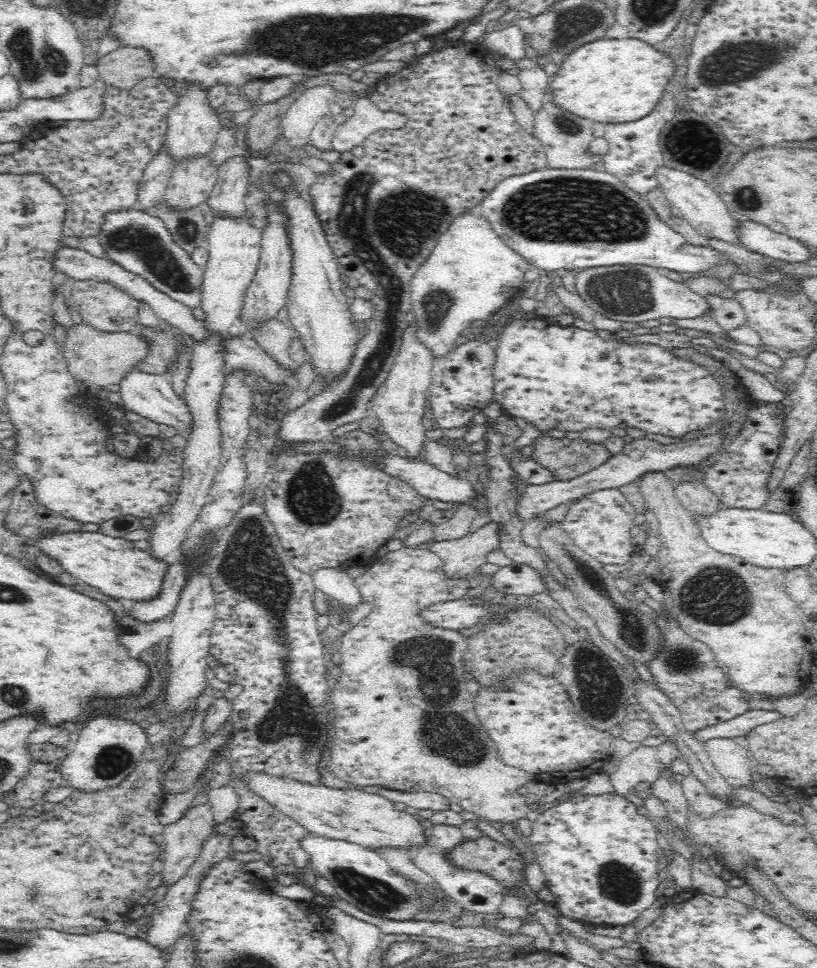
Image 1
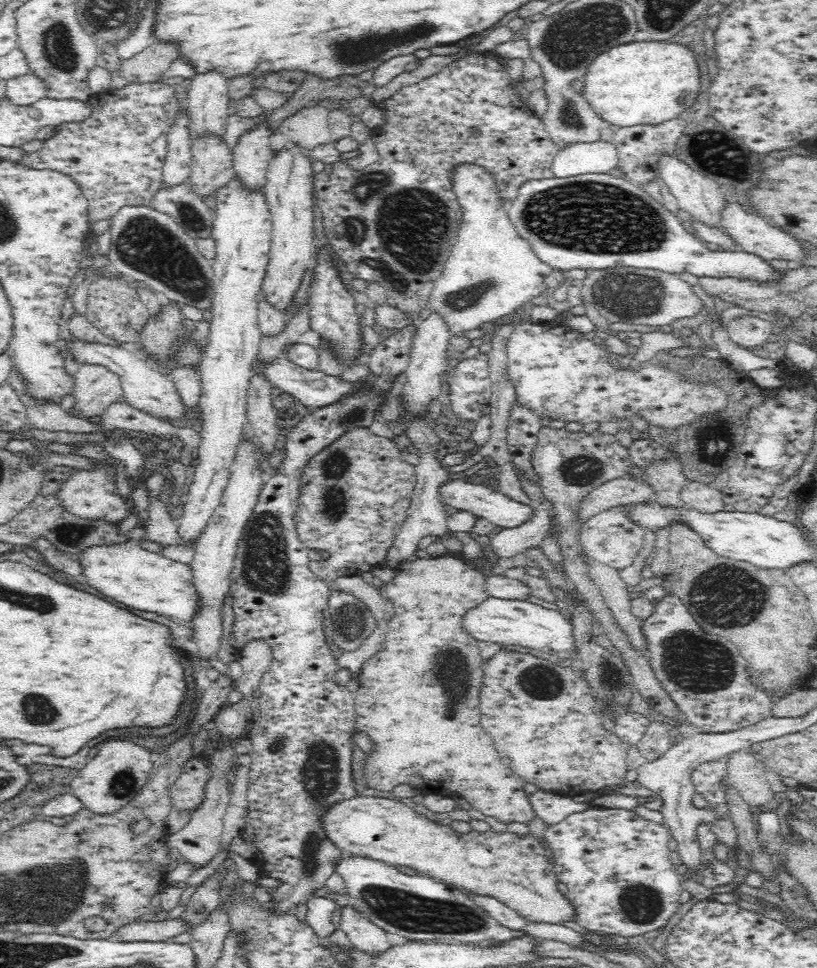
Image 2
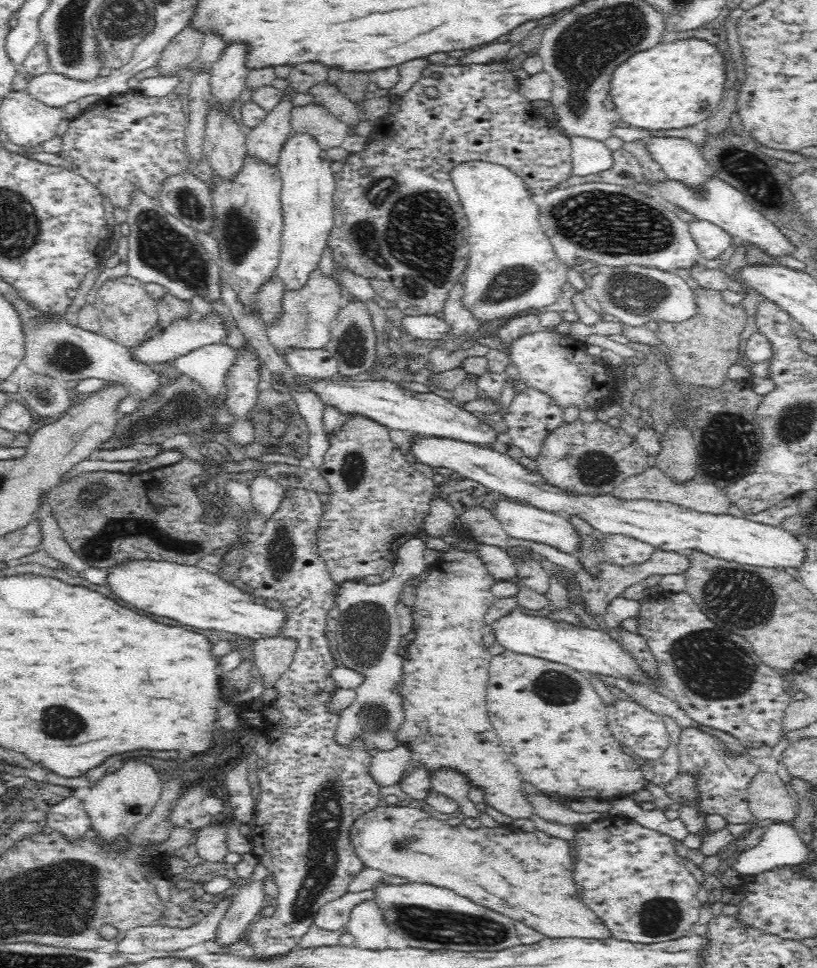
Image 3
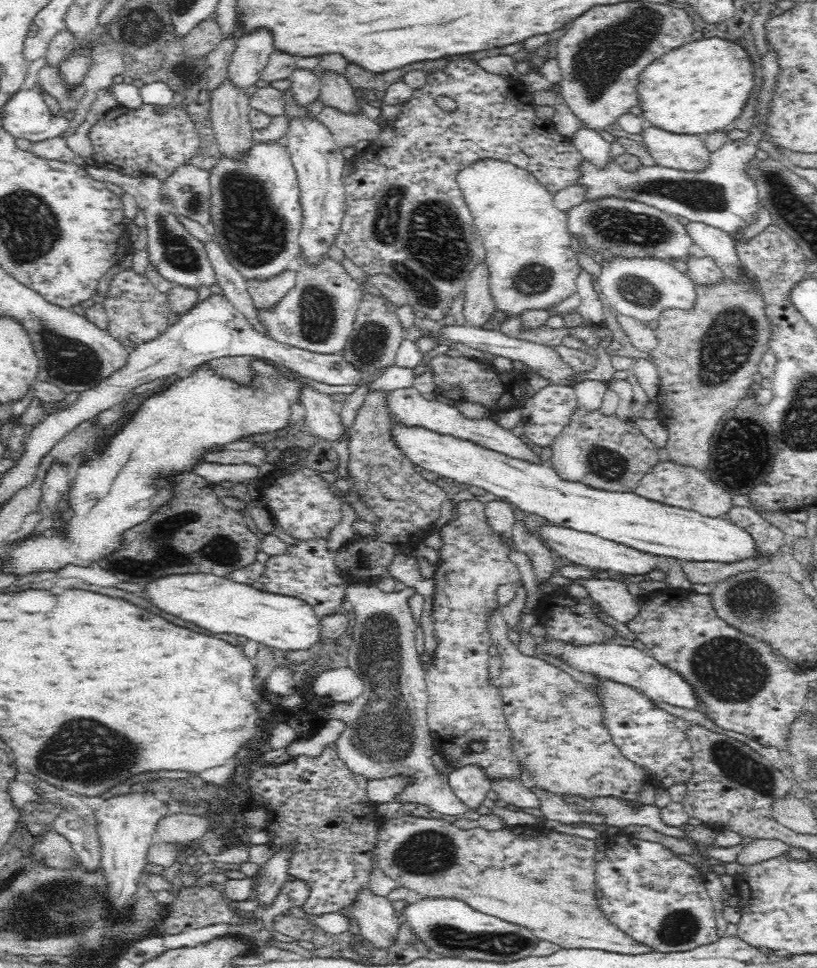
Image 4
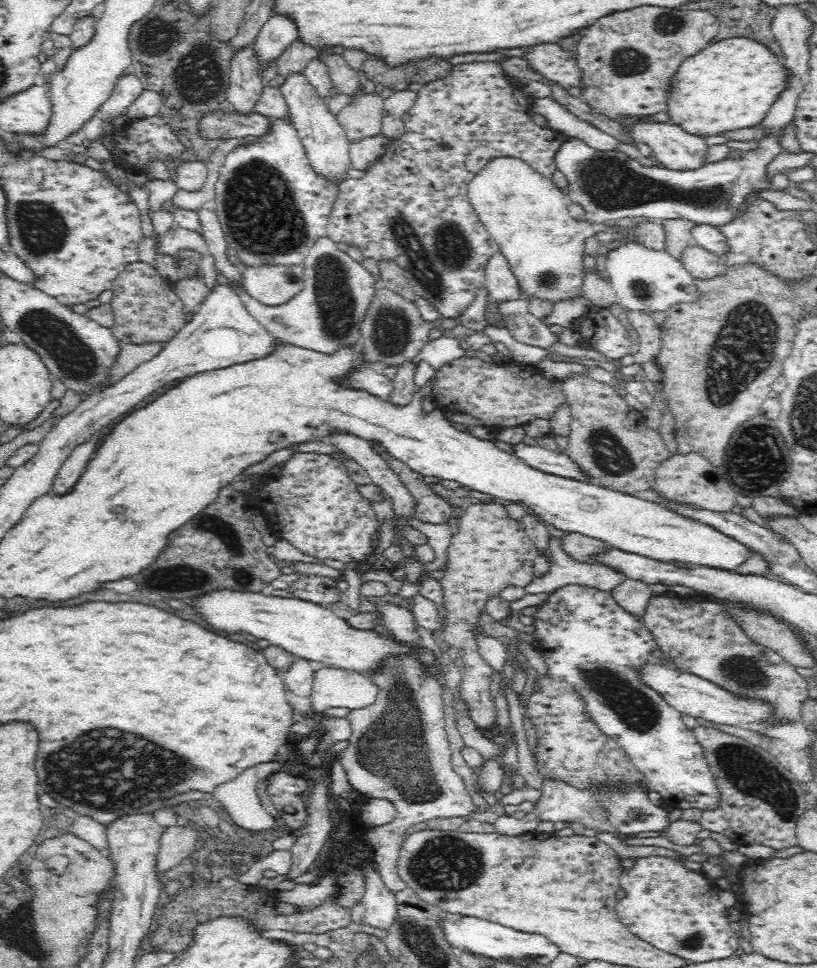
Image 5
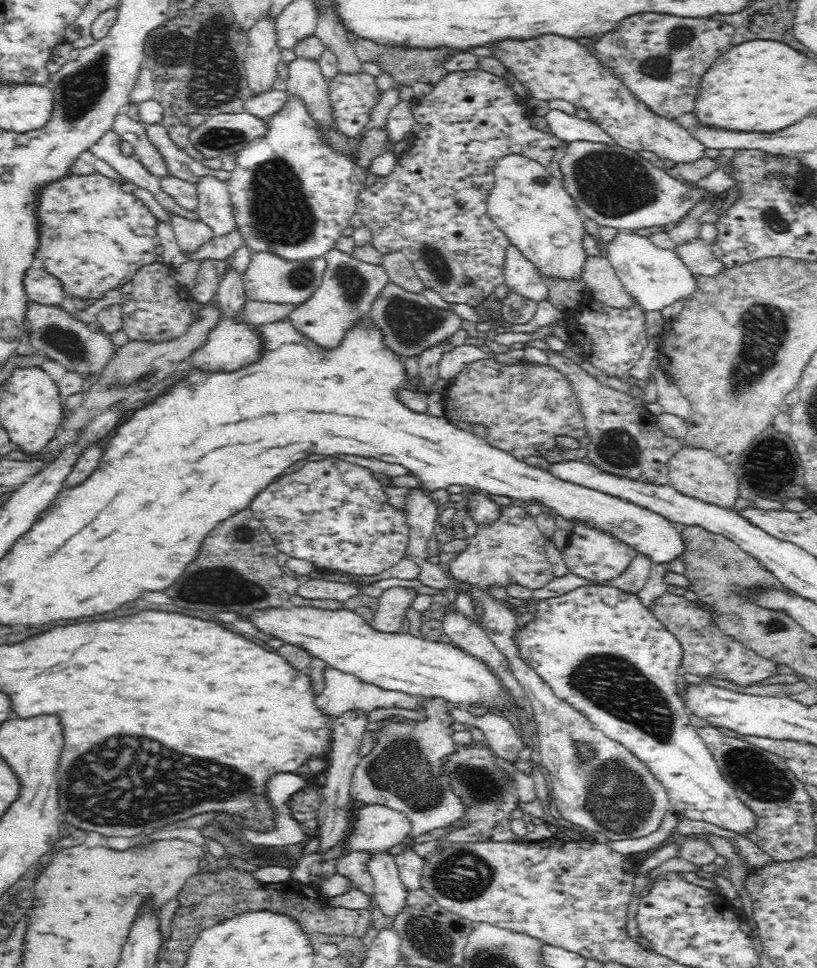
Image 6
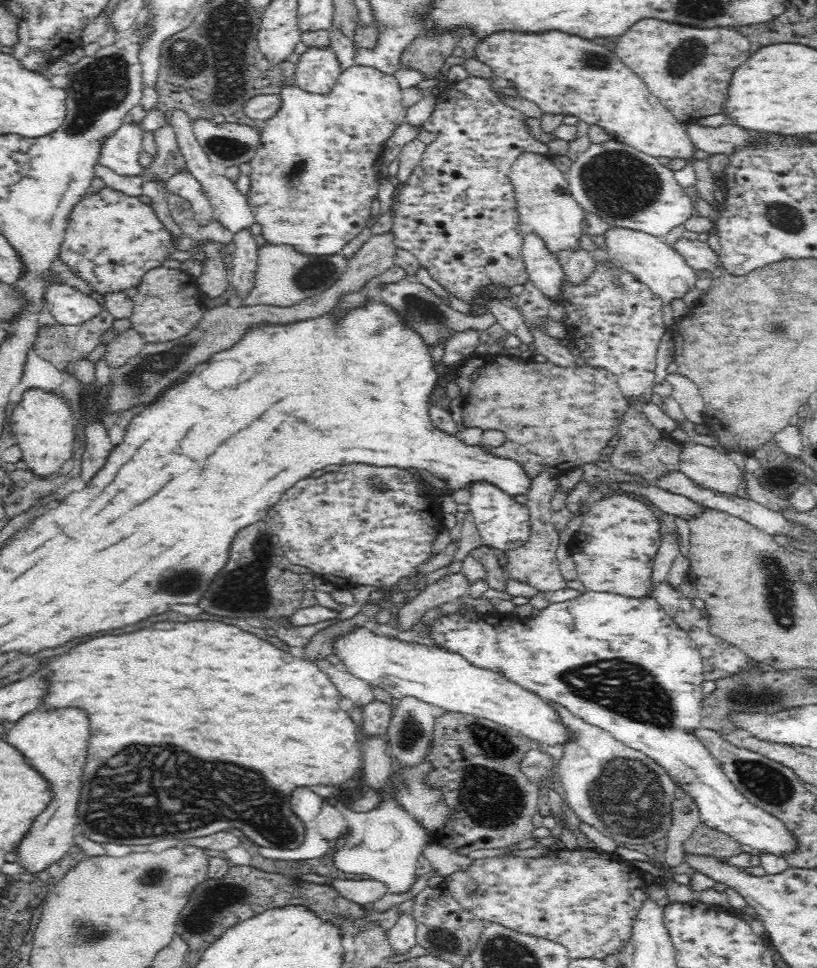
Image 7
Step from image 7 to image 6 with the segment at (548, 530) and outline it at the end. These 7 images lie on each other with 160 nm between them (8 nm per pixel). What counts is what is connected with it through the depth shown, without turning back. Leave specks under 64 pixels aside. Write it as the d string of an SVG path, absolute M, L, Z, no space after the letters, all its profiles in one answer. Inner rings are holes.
M504 505L492 521L470 523L466 548L450 562L448 577L456 580L456 584L466 584L466 588L476 588L482 592L489 592L491 584L500 588L510 584L530 589L541 587L554 577L546 559L548 543L549 540L541 534L533 517L523 507Z

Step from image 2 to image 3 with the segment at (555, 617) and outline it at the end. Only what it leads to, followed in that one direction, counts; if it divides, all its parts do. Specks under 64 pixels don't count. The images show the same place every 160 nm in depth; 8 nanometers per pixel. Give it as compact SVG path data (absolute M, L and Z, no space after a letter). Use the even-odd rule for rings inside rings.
M518 607L498 616L494 622L488 624L488 628L492 630L496 644L500 644L505 650L562 663L587 675L626 677L628 680L644 684L647 680L632 657L603 631L576 626L570 622L556 622L546 615L532 616L528 612L522 612Z

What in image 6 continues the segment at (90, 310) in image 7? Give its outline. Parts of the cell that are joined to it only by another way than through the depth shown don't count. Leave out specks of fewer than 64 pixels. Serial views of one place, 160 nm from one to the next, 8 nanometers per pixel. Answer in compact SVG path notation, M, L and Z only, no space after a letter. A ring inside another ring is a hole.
M32 265L24 269L22 287L24 287L24 293L29 300L41 304L62 305L66 298L66 296L63 296L59 281L54 276L44 270L33 268Z

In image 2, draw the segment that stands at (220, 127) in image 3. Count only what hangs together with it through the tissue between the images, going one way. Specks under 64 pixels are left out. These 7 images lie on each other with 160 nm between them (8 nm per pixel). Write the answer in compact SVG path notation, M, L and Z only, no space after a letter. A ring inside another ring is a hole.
M202 136L194 140L191 150L189 175L184 183L193 194L214 195L233 180L232 149L223 144L222 138Z

